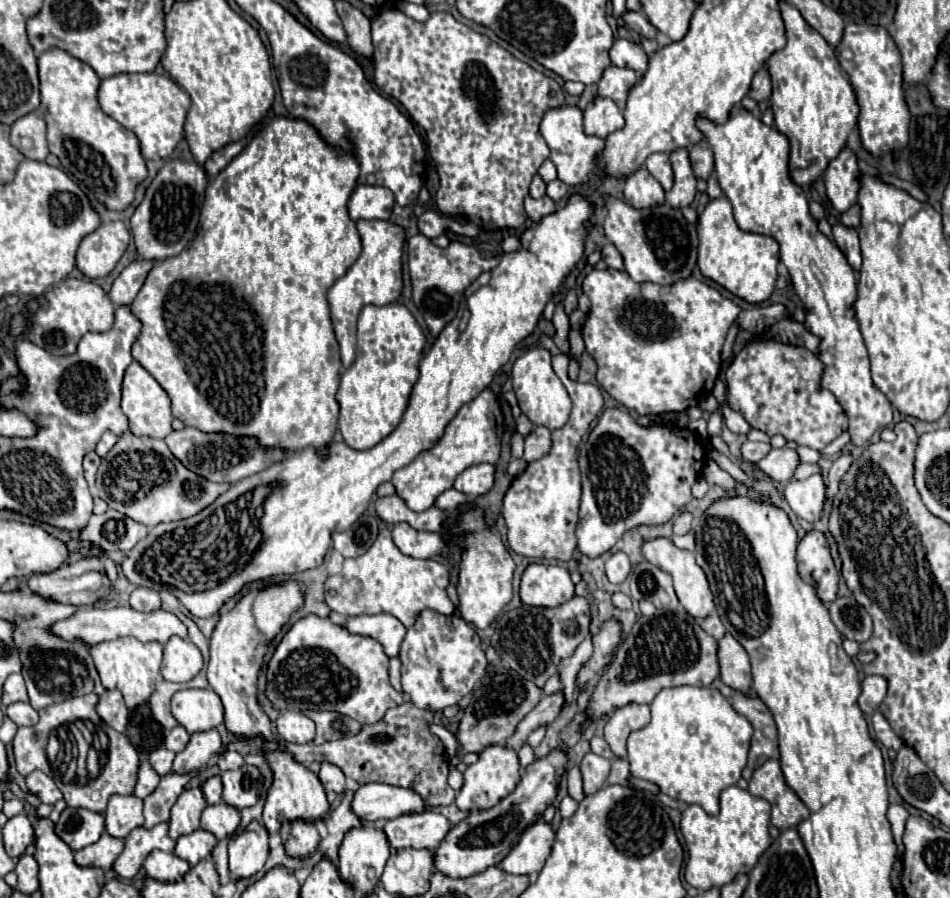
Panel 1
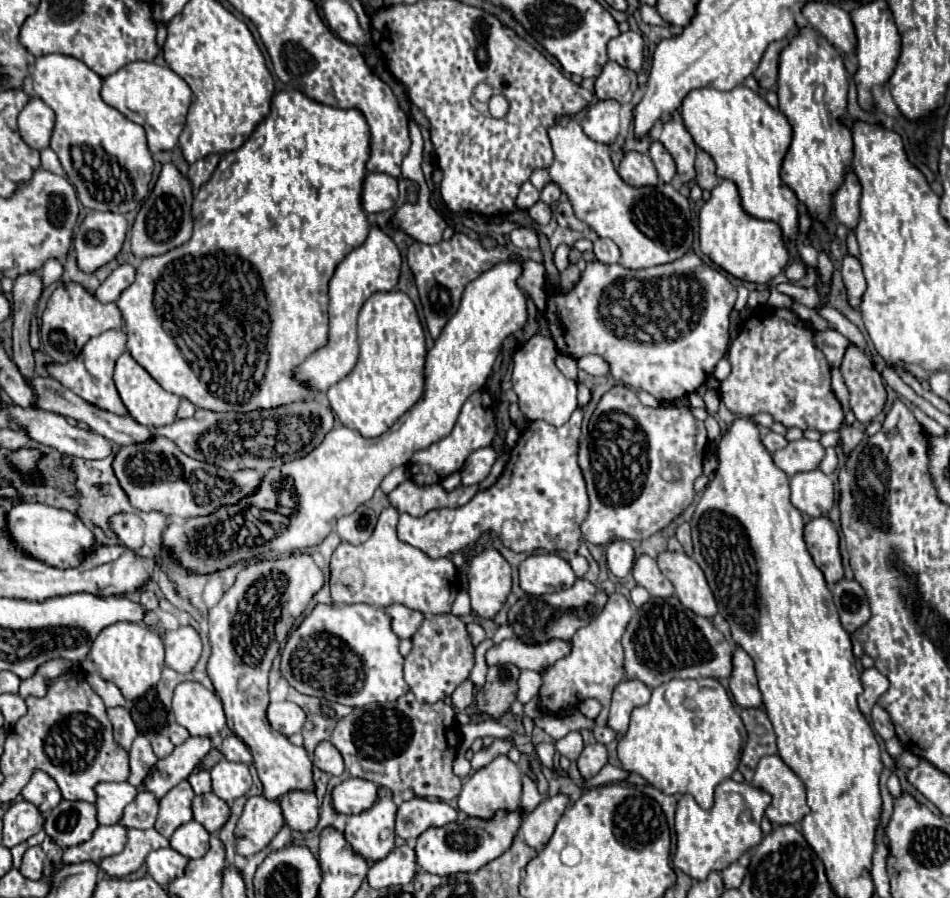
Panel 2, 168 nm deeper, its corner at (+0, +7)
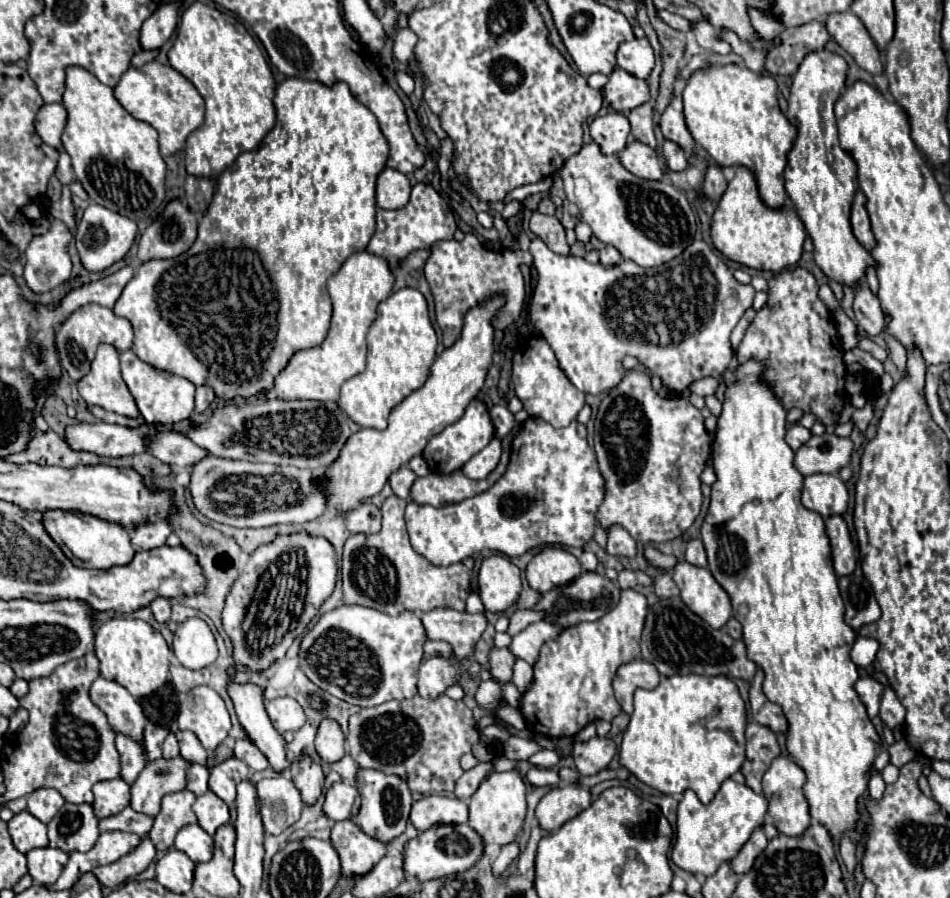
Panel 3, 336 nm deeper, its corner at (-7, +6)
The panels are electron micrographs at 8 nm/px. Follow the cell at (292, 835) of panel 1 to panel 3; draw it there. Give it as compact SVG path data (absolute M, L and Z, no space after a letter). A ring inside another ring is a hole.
M303 753L291 761L289 771L291 771L291 777L293 777L297 789L301 791L303 803L313 805L317 801L317 797L323 793L325 775L323 775L321 765Z

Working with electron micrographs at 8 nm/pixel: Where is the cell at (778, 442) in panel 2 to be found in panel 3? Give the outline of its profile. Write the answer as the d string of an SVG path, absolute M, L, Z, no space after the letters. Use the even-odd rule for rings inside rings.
M791 425L789 429L787 429L787 435L785 435L785 441L789 443L789 447L793 449L793 451L797 451L803 443L807 443L811 439L811 431L807 429L807 427L803 427L803 425Z

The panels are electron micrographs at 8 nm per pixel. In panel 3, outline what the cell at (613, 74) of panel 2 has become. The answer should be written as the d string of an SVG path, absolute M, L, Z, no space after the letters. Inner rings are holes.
M617 67L609 75L609 83L605 85L603 95L615 111L627 113L649 101L649 87L643 79L637 79Z

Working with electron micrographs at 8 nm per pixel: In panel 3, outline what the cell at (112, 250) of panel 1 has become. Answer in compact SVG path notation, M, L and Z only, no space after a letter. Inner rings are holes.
M89 203L89 207L85 209L83 217L77 221L77 227L75 227L75 247L87 271L103 271L127 255L127 251L135 241L135 235L137 235L135 221L119 213L113 213L97 203Z

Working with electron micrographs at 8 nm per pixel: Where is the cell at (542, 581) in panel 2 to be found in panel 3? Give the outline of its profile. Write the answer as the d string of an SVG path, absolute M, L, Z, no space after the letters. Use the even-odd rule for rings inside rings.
M547 547L537 553L527 565L527 581L539 591L547 593L555 587L563 587L581 575L581 563L575 555L561 547Z

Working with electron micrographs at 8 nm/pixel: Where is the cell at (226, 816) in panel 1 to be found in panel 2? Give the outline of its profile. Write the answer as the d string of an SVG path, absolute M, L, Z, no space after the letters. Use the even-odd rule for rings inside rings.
M212 792L196 796L192 802L192 810L194 820L200 822L210 834L218 832L230 818L230 806Z

